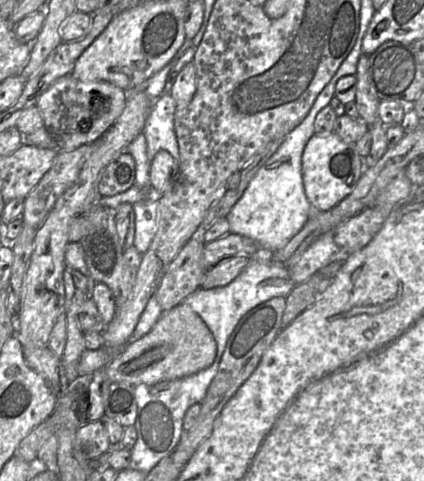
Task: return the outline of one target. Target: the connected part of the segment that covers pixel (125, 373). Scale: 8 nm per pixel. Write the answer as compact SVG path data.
M181 303L163 312L146 335L130 341L104 369L110 382L153 385L208 368L214 362L216 353L217 344L206 323L190 306Z

